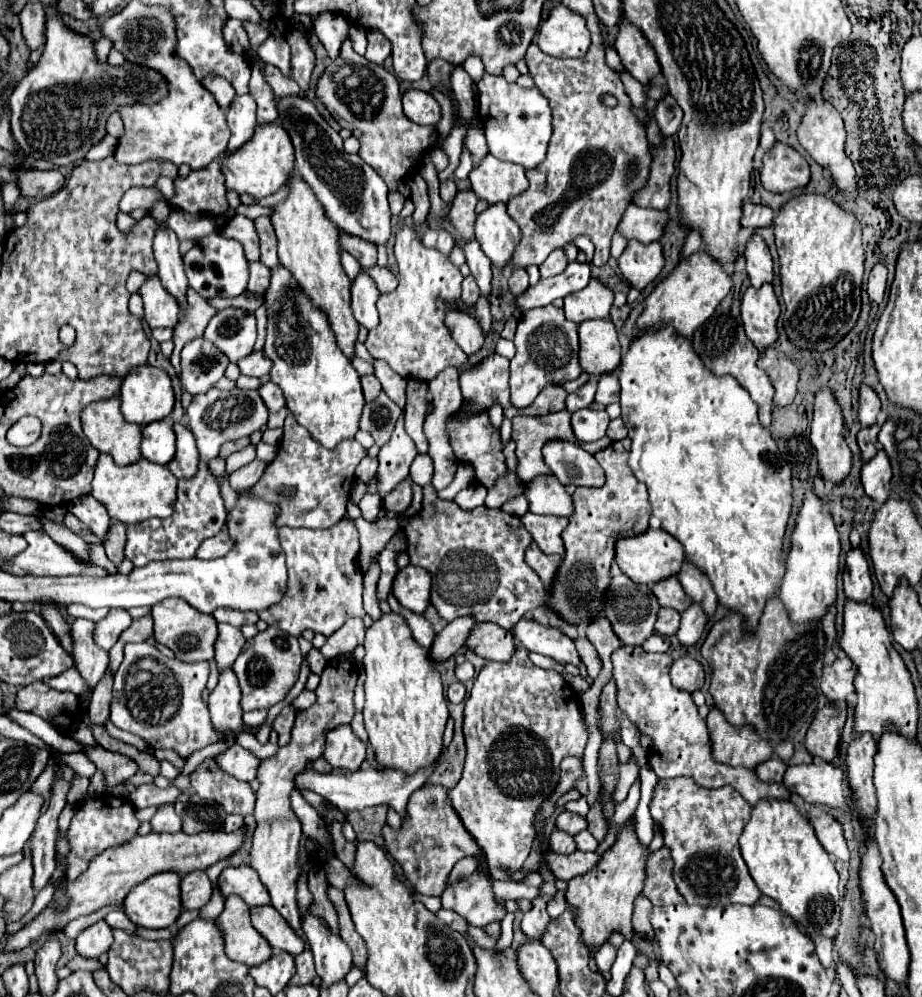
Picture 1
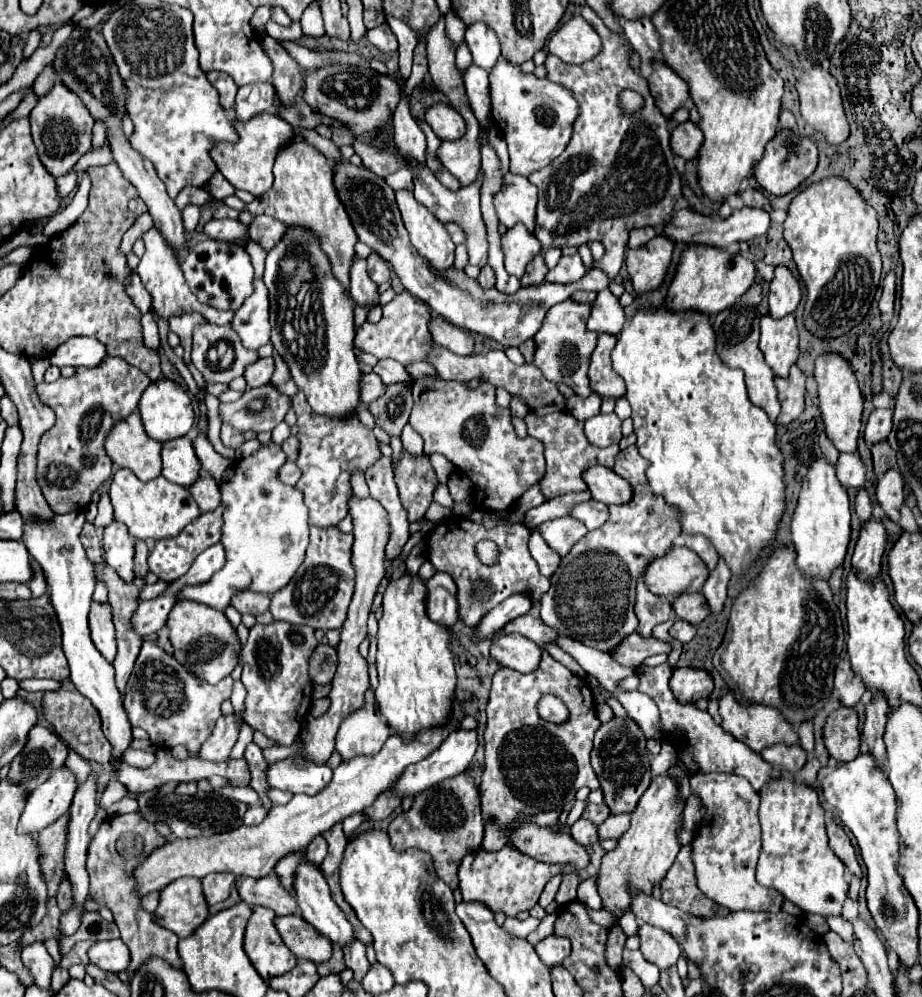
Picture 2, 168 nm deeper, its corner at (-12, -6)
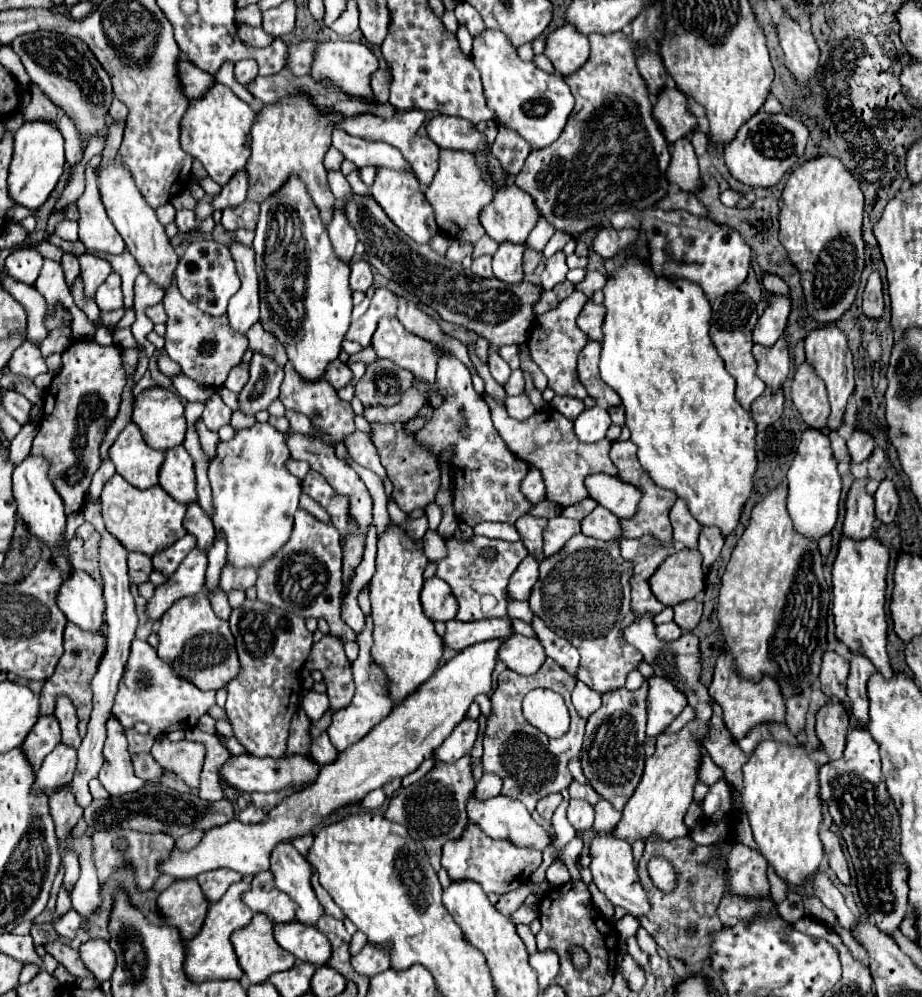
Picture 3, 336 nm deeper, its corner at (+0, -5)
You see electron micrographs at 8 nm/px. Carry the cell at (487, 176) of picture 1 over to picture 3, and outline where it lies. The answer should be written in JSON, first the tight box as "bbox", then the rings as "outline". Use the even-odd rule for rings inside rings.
{"bbox":[480,184,538,244],"outline":[[[512,184],[512,188],[496,192],[492,204],[480,214],[480,220],[486,234],[498,244],[524,244],[530,230],[536,226],[538,208],[532,196]]]}

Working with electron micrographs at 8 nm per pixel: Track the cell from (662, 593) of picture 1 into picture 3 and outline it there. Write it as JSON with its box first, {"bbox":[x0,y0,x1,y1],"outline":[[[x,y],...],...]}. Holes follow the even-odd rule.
{"bbox":[674,600,702,630],"outline":[[[688,600],[684,604],[678,604],[674,606],[674,622],[684,630],[694,630],[700,622],[700,616],[702,616],[702,604],[696,602],[696,600]]]}

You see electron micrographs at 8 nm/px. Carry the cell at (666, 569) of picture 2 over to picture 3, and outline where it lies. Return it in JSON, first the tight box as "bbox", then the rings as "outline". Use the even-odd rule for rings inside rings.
{"bbox":[650,548,706,606],"outline":[[[688,548],[670,554],[650,580],[654,596],[664,606],[676,606],[680,602],[692,600],[704,590],[704,586],[706,572],[702,568],[702,556],[698,550]]]}

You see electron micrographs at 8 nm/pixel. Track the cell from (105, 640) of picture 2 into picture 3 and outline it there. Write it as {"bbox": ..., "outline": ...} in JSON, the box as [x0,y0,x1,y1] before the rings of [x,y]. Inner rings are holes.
{"bbox":[58,568,104,630],"outline":[[[72,568],[64,578],[58,596],[58,608],[64,616],[84,630],[98,630],[104,618],[104,596],[102,584],[96,582],[88,572]]]}

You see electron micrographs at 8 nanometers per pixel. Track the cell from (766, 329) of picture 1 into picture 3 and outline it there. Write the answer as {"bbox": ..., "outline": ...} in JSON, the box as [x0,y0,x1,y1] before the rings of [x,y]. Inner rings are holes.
{"bbox":[752,338,790,392],"outline":[[[784,338],[778,340],[772,348],[760,348],[758,344],[752,348],[756,358],[756,376],[764,380],[766,386],[770,386],[774,392],[780,390],[784,380],[790,376],[790,354]]]}

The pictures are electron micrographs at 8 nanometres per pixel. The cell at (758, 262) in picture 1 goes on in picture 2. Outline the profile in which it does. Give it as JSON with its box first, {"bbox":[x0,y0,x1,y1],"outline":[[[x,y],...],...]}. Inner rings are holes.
{"bbox":[768,265,800,319],"outline":[[[784,265],[774,267],[774,279],[770,281],[768,303],[770,303],[770,315],[776,319],[794,313],[800,303],[800,285]]]}

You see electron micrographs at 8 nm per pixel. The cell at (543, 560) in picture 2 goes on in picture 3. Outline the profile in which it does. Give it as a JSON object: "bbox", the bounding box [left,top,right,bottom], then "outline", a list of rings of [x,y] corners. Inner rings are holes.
{"bbox":[516,514,548,560],"outline":[[[524,514],[524,516],[520,516],[520,520],[516,520],[516,530],[520,532],[524,546],[538,560],[544,560],[542,532],[544,532],[546,524],[548,524],[546,518],[538,518],[538,516],[532,516],[532,514]]]}

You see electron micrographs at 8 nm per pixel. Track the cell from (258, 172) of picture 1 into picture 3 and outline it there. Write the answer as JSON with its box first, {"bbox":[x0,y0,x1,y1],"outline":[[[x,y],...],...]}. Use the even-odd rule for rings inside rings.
{"bbox":[180,82,256,186],"outline":[[[214,82],[202,98],[190,100],[188,110],[180,122],[180,146],[186,154],[202,162],[210,178],[224,186],[238,170],[246,168],[246,160],[250,156],[246,134],[250,132],[254,118],[256,112],[246,102],[242,102],[228,86]]]}

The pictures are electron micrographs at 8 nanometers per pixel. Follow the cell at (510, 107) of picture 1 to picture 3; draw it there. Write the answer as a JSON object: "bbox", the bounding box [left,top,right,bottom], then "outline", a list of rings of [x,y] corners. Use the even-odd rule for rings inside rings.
{"bbox":[472,28,574,148],"outline":[[[488,28],[474,36],[472,60],[482,74],[484,94],[488,106],[496,112],[498,124],[516,130],[532,148],[544,148],[560,136],[574,104],[572,92],[560,74],[548,74],[532,62],[520,60],[508,36]]]}

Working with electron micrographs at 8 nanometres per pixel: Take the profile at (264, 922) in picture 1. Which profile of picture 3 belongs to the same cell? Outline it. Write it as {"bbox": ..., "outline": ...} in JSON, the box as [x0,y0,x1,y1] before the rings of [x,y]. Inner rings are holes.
{"bbox":[274,922,332,966],"outline":[[[292,922],[274,926],[276,942],[302,962],[312,962],[314,966],[324,966],[332,956],[332,944],[314,926]]]}

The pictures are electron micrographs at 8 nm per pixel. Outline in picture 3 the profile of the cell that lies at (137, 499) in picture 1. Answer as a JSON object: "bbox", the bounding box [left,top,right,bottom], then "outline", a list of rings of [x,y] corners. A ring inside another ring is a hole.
{"bbox":[102,474,186,556],"outline":[[[118,474],[102,490],[102,514],[106,530],[128,552],[142,552],[146,556],[154,556],[186,534],[182,526],[186,514],[184,504],[176,504],[176,500],[172,500],[172,496],[168,496],[160,486],[136,490]]]}

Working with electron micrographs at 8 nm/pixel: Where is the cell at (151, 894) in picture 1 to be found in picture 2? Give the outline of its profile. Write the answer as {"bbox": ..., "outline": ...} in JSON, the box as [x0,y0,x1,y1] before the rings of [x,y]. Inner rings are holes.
{"bbox":[156,877,208,937],"outline":[[[194,877],[176,879],[176,881],[172,881],[172,885],[166,885],[166,889],[160,893],[160,901],[158,901],[158,909],[156,909],[156,923],[160,927],[176,933],[178,937],[188,937],[206,919],[208,919],[208,903],[204,901],[200,879],[194,879]]]}

